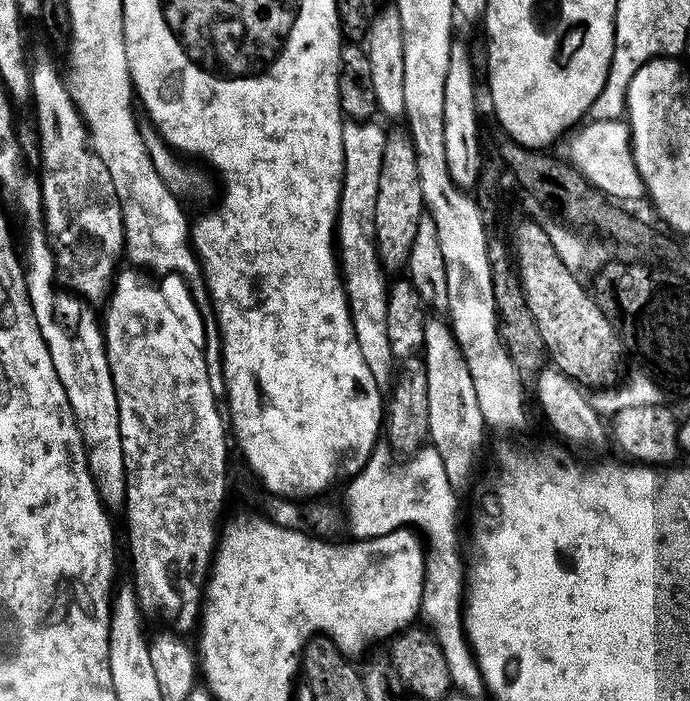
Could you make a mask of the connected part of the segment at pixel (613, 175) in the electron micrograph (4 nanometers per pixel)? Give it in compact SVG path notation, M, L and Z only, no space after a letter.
M623 119L592 120L589 125L588 129L584 129L584 126L577 127L567 137L567 159L571 167L575 168L596 191L603 192L605 197L617 196L620 200L638 199L642 196L642 185L640 176L636 173L636 163L632 161L627 123Z

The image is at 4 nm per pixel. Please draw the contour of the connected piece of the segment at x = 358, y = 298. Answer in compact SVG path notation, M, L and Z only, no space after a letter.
M376 122L345 123L342 130L344 181L340 191L338 217L338 260L342 265L344 291L348 293L348 302L352 310L352 329L366 367L382 386L387 385L394 357L390 350L390 338L386 334L388 298L386 280L384 284L385 273L378 259L376 230L371 218L378 198L378 178L384 165L385 139L386 132L383 132Z

